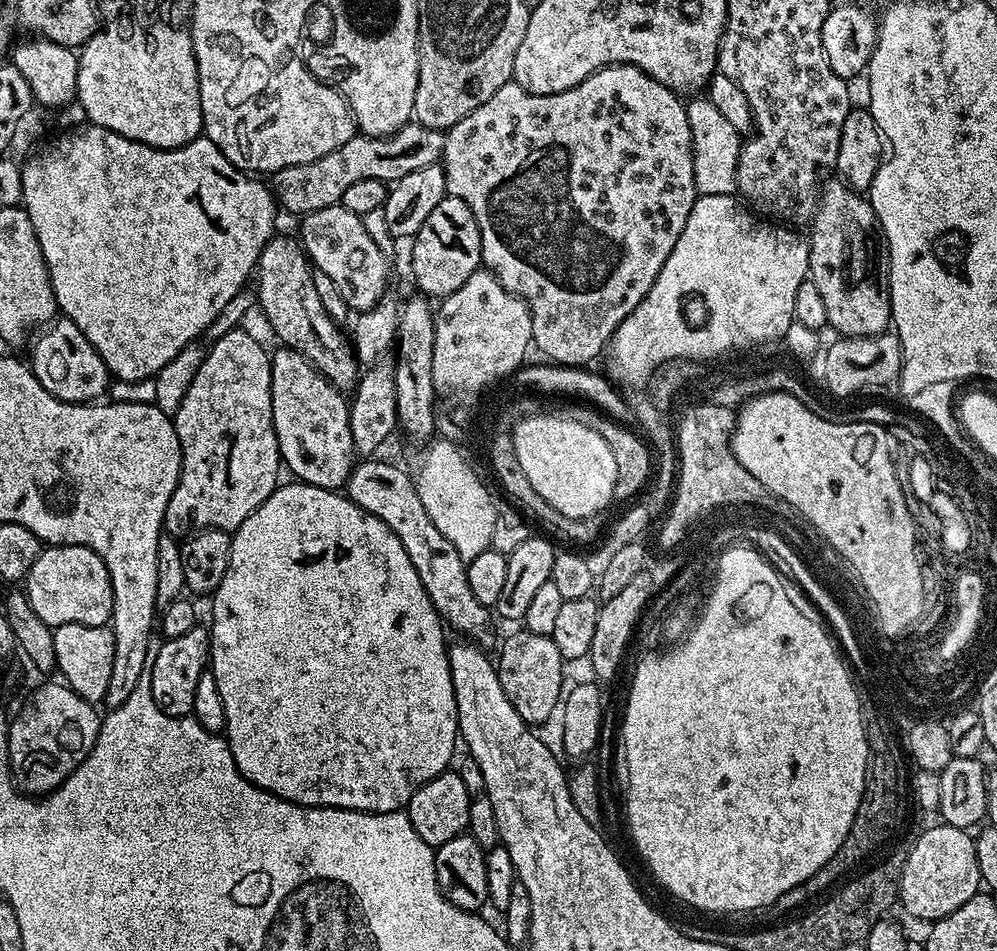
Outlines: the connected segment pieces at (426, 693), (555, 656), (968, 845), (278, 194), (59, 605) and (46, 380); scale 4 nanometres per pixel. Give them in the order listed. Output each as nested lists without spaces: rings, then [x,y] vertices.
[[[303,482],[281,483],[272,491],[270,498],[246,518],[231,533],[232,549],[230,550],[230,566],[226,566],[226,578],[222,578],[222,586],[211,597],[212,624],[210,623],[210,671],[212,677],[218,682],[218,694],[222,694],[222,706],[226,710],[226,739],[230,750],[234,754],[234,762],[238,770],[256,788],[266,790],[283,800],[289,800],[291,804],[298,804],[305,808],[345,808],[351,812],[399,812],[410,802],[410,798],[423,784],[430,782],[436,776],[449,771],[452,760],[452,751],[458,748],[458,729],[456,727],[456,699],[454,698],[454,682],[450,674],[450,662],[448,661],[449,641],[444,641],[445,625],[442,623],[436,608],[430,602],[430,594],[422,586],[422,578],[418,578],[418,570],[414,570],[414,562],[410,562],[410,554],[398,542],[398,534],[386,526],[374,514],[370,514],[365,508],[360,508],[347,495],[336,490],[319,488],[313,484]]]
[[[519,631],[505,638],[500,657],[497,655],[494,663],[498,682],[502,682],[502,690],[506,690],[510,706],[514,706],[514,710],[518,710],[520,717],[530,726],[537,726],[546,723],[551,716],[553,719],[561,707],[566,661],[562,654],[558,654],[558,646],[554,646],[551,636]]]
[[[936,822],[933,828],[920,832],[909,850],[906,862],[900,874],[900,890],[898,893],[899,907],[904,907],[916,920],[935,922],[950,915],[962,902],[970,902],[981,891],[980,871],[978,870],[978,854],[976,842],[971,831],[955,828],[943,822]]]
[[[415,122],[403,124],[389,136],[357,134],[341,148],[336,148],[330,154],[322,154],[322,158],[314,158],[314,162],[286,166],[271,173],[270,187],[277,205],[283,211],[285,208],[286,211],[293,212],[293,217],[299,218],[314,210],[338,204],[342,194],[346,194],[347,188],[354,182],[362,182],[365,178],[395,182],[414,170],[422,170],[422,166],[441,163],[444,138],[445,133],[441,129],[427,128]]]
[[[57,544],[41,547],[38,562],[30,566],[26,577],[26,595],[34,614],[53,629],[63,624],[105,626],[112,618],[110,574],[94,550],[81,544]]]
[[[53,319],[40,334],[32,344],[30,367],[38,382],[42,382],[42,386],[47,392],[54,394],[56,400],[86,404],[99,401],[103,397],[100,395],[109,391],[110,373],[106,362],[102,362],[102,354],[98,354],[98,350],[90,346],[86,334],[82,334],[82,330],[78,330],[72,320]]]

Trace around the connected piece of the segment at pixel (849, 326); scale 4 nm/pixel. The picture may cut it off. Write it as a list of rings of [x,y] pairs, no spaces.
[[[839,178],[825,179],[810,227],[808,275],[826,301],[828,328],[840,336],[877,336],[889,331],[892,307],[888,293],[888,243],[884,241],[884,231],[880,229],[880,220],[874,214],[872,201]]]

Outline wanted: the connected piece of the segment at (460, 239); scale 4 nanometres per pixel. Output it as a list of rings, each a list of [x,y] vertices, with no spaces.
[[[444,195],[442,202],[434,206],[434,210],[422,222],[422,230],[411,241],[412,244],[412,276],[425,297],[443,298],[454,294],[470,274],[474,274],[481,267],[480,259],[480,231],[478,222],[462,202],[462,198]]]

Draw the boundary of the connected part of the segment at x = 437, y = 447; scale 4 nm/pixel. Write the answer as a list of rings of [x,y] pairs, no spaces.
[[[436,438],[428,446],[416,464],[416,472],[414,471],[418,498],[422,498],[426,514],[430,514],[430,522],[442,530],[442,535],[454,546],[460,557],[465,562],[478,558],[478,554],[492,547],[490,538],[494,535],[497,501],[492,501],[487,486],[468,465],[467,458],[460,453],[461,449],[457,445]]]

